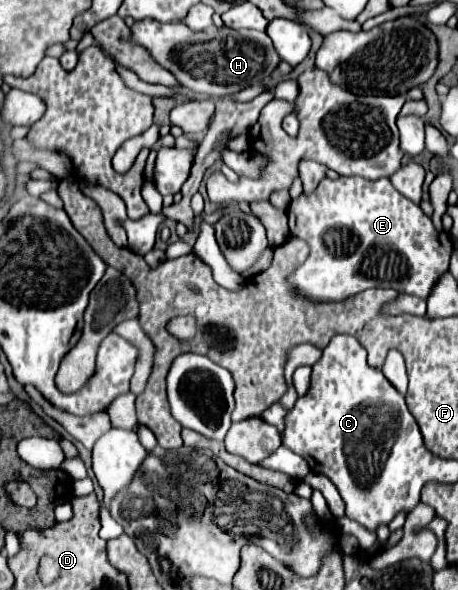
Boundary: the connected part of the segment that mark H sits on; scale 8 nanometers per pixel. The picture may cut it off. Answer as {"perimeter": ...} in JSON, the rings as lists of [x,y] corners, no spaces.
{"perimeter":[[[141,19],[131,27],[129,41],[145,47],[161,67],[171,71],[179,83],[183,83],[183,87],[209,97],[227,97],[251,87],[271,75],[279,63],[279,55],[275,55],[271,39],[261,31],[235,31],[213,25],[207,31],[195,33],[185,23]]]}

